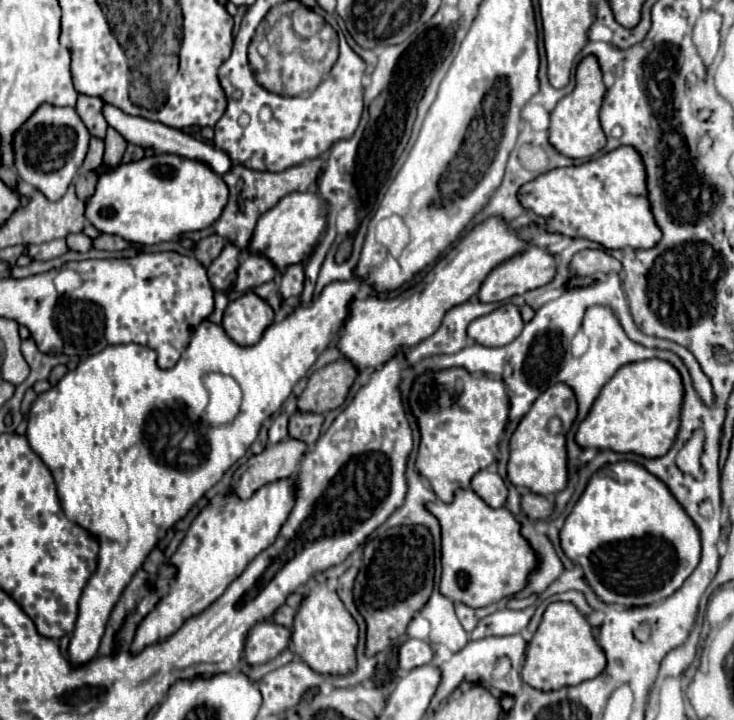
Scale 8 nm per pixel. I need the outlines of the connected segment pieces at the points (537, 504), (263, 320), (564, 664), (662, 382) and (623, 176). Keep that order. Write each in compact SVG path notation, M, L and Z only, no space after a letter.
M526 492L522 496L522 510L534 518L534 520L540 520L540 518L548 518L554 510L554 502L552 498L546 498L546 496L540 496L540 494L534 494L534 492Z
M246 292L228 304L222 328L236 344L252 346L262 338L264 330L272 324L272 318L274 312L268 302L254 292Z
M552 602L546 608L534 638L528 642L522 678L536 690L558 690L596 678L604 670L604 666L604 650L598 644L586 616L580 614L578 608L570 602Z
M650 358L622 366L600 390L588 418L580 424L576 442L582 448L610 448L646 458L664 456L678 434L684 386L680 372L666 360Z
M620 146L580 166L550 170L520 188L520 202L546 218L550 232L588 238L604 248L654 248L662 240L648 200L646 168L632 146Z

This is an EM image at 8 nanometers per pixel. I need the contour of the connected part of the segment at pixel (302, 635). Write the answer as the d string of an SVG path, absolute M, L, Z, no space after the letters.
M316 584L302 600L292 626L292 650L318 674L348 676L356 670L356 646L358 646L358 624L352 614L344 608L336 592L328 586Z

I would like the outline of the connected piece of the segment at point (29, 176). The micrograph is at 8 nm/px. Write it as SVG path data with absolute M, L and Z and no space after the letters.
M52 104L40 106L36 114L32 114L32 118L14 134L16 170L20 180L38 188L46 198L60 200L66 194L66 188L70 186L74 174L84 162L84 156L88 152L88 142L90 142L88 128L84 126L74 108L68 106L58 108Z

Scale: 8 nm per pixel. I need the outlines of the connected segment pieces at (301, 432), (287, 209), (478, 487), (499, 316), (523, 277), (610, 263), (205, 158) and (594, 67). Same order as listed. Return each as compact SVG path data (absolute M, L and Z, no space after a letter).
M296 410L290 416L290 438L302 440L306 442L310 448L316 444L320 430L322 430L322 422L324 422L324 414L312 414L312 412L300 412Z
M294 192L282 198L272 210L260 216L256 234L252 236L252 242L250 242L250 250L260 250L260 254L268 254L268 258L276 262L276 268L284 272L286 266L300 264L312 252L324 228L326 228L326 212L324 212L324 200L320 198L320 194Z
M480 470L480 474L472 478L472 490L476 490L476 494L480 494L480 498L492 508L502 508L506 504L508 488L498 472Z
M504 304L490 314L484 314L476 318L468 326L468 336L482 344L482 346L506 346L512 342L524 328L524 322L520 318L520 310L514 304Z
M530 246L522 254L502 262L500 266L496 266L488 274L488 278L480 286L478 300L480 302L502 302L502 300L508 300L508 298L512 298L516 294L524 294L528 290L536 290L540 286L546 286L548 282L554 280L554 276L556 276L556 258L548 250L544 250L544 248Z
M582 250L572 258L570 268L580 276L592 276L596 272L622 272L622 264L604 250Z
M104 104L102 106L102 116L106 118L106 122L116 130L120 132L128 142L136 144L136 146L142 146L142 148L152 148L154 152L166 152L166 154L178 154L178 156L184 156L184 158L190 158L190 160L198 160L202 164L206 164L210 170L214 170L216 174L226 174L230 168L232 168L232 160L230 156L212 146L212 144L206 144L202 140L196 140L192 138L190 134L184 134L182 130L176 130L176 128L168 128L160 122L150 122L146 118L140 118L140 116L130 116L130 114L124 114L120 108L112 106L112 104Z
M586 56L576 70L576 88L564 96L550 114L550 144L568 158L588 158L606 146L606 136L600 126L600 106L606 86L602 82L600 64L594 56Z

